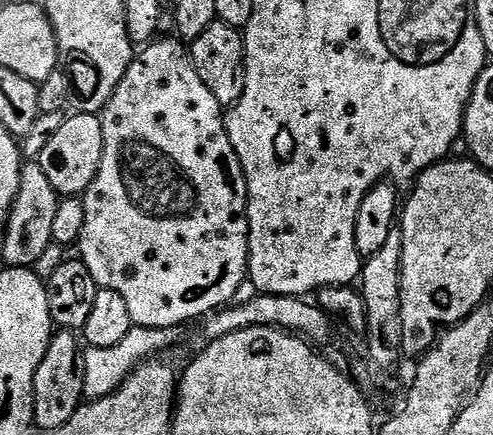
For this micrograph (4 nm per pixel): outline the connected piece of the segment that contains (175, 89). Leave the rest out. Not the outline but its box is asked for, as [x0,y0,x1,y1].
[78,37,248,330]

